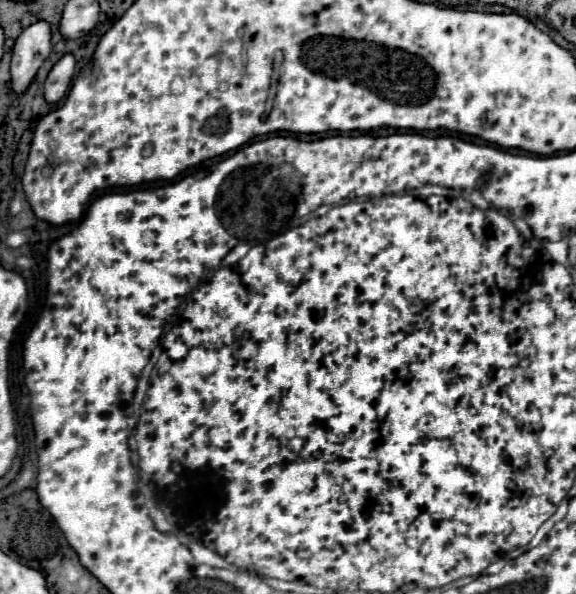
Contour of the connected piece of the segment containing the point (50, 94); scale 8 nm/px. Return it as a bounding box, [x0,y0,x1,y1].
[45,55,75,105]

